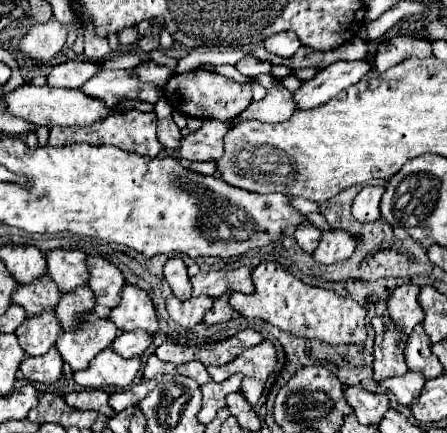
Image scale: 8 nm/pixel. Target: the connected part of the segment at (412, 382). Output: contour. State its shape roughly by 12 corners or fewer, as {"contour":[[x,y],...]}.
{"contour":[[408,370],[404,376],[382,380],[400,404],[410,406],[420,394],[424,374]]}

